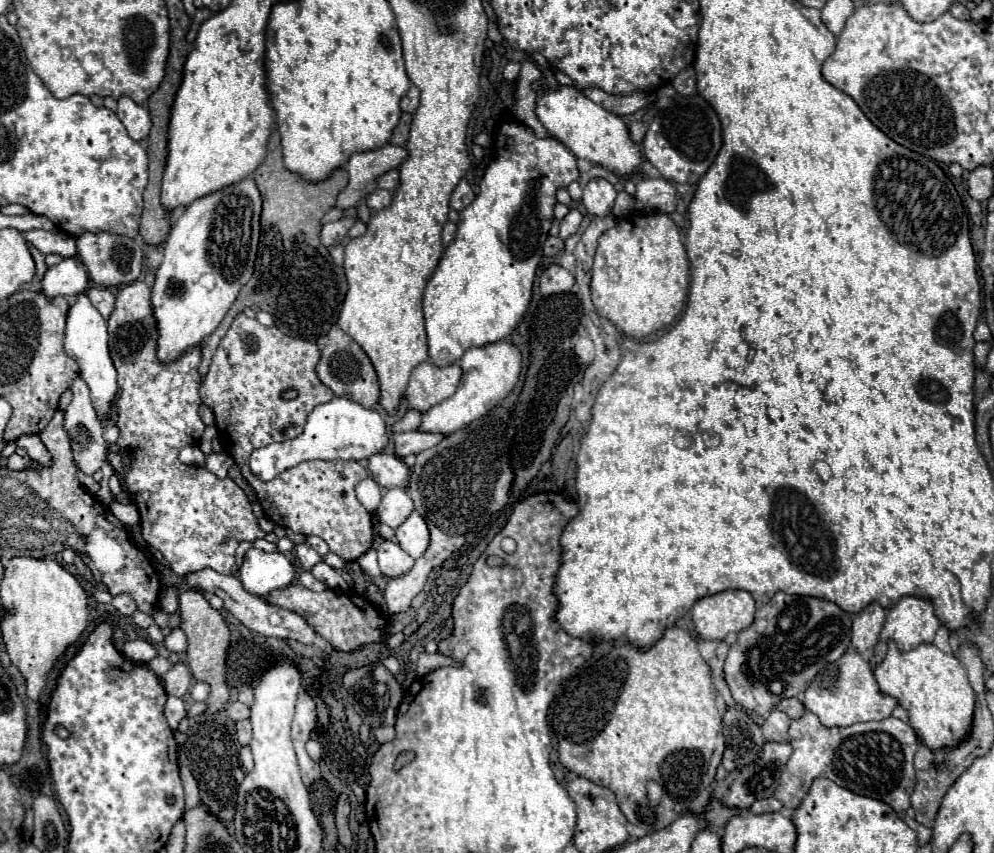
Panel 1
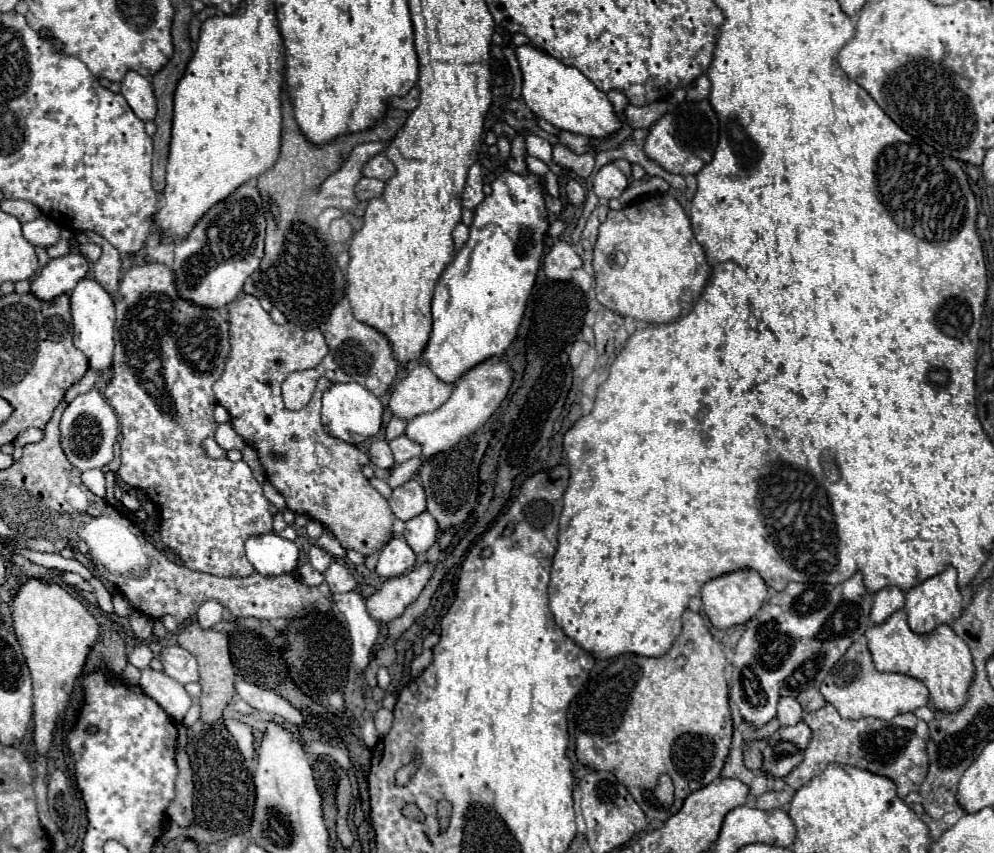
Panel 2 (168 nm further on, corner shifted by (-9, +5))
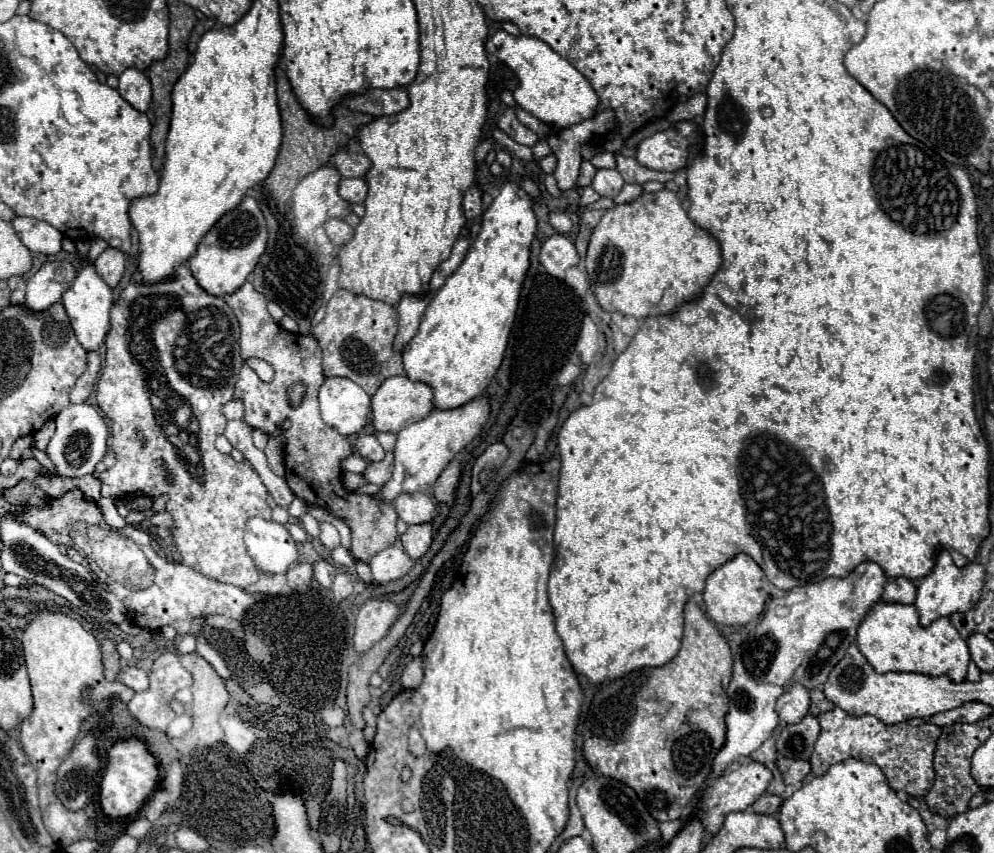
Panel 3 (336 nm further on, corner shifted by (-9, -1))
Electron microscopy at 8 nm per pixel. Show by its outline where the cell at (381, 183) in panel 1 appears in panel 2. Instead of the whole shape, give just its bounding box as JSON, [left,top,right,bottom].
[362,153,394,181]

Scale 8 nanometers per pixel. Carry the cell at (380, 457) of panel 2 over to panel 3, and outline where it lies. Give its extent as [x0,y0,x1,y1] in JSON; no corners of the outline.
[354,435,384,461]

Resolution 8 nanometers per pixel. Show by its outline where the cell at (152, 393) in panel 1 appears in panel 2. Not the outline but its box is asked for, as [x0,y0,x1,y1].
[104,263,272,577]

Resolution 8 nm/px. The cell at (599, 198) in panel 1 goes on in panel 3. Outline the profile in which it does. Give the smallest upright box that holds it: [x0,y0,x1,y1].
[592,169,624,197]

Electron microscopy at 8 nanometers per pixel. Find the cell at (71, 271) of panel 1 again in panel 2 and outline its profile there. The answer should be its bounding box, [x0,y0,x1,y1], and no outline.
[32,253,90,301]

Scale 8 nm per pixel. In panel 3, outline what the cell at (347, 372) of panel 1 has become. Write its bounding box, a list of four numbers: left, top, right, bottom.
[312,289,402,395]

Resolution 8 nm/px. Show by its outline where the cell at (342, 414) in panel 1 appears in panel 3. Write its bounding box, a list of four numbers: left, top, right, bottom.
[318,377,370,435]

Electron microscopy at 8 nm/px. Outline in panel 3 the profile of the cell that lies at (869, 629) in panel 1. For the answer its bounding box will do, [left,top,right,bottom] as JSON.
[882,577,916,603]

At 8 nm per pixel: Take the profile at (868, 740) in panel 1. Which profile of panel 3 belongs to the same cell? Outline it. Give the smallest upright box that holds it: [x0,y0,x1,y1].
[810,709,940,797]

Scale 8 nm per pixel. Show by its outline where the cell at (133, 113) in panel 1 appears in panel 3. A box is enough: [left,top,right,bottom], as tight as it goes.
[118,67,152,111]

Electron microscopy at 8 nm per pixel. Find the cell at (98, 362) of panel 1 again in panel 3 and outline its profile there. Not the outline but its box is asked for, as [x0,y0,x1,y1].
[62,241,112,351]

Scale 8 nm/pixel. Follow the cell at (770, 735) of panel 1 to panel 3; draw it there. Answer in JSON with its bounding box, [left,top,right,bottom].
[776,683,810,723]

